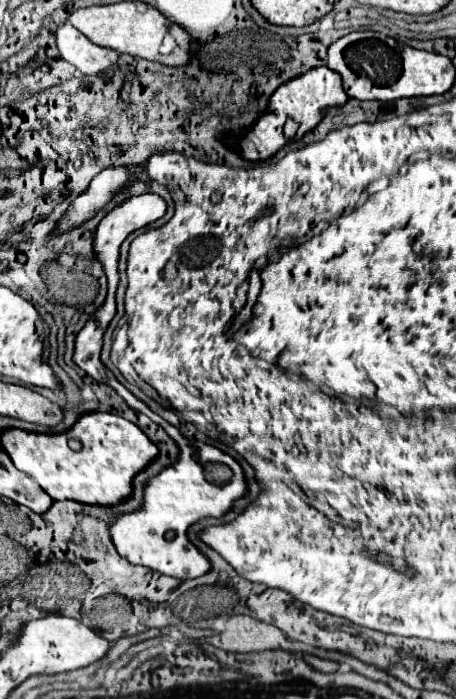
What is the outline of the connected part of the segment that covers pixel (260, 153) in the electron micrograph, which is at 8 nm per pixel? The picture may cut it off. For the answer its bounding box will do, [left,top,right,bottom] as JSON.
[223,66,347,160]

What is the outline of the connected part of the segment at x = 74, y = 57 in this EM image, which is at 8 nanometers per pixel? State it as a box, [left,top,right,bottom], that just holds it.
[57,22,119,74]

